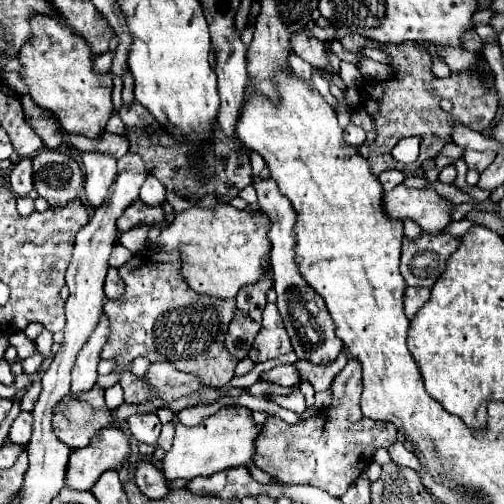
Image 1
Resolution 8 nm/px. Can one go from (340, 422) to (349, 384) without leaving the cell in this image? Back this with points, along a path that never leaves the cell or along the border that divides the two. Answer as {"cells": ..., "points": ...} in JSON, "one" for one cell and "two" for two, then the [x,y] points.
{"cells":"one","points":[[346,403]]}

